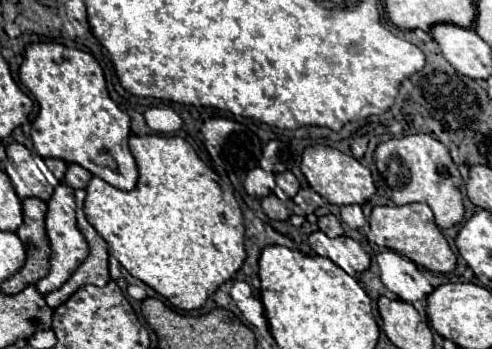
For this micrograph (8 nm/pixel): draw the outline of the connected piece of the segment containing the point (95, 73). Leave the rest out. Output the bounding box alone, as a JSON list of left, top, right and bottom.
[19,42,139,190]

